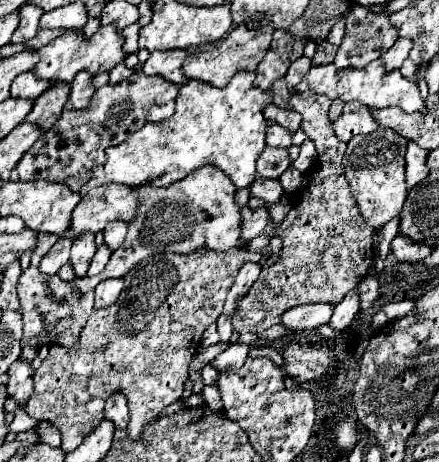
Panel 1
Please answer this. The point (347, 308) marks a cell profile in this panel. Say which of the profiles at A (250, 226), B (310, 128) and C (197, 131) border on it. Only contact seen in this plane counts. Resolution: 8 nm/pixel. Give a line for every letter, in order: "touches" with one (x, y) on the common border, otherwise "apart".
A: apart
B: touches (346, 294)
C: apart

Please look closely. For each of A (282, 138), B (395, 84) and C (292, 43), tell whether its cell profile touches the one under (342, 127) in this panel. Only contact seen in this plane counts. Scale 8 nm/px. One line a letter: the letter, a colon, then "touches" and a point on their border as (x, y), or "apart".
A: apart
B: touches (360, 102)
C: apart

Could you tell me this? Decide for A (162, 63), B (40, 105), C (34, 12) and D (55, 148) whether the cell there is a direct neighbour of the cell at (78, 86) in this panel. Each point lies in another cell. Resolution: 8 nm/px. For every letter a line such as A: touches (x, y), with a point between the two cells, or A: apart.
A: apart
B: touches (68, 95)
C: apart
D: touches (85, 106)

